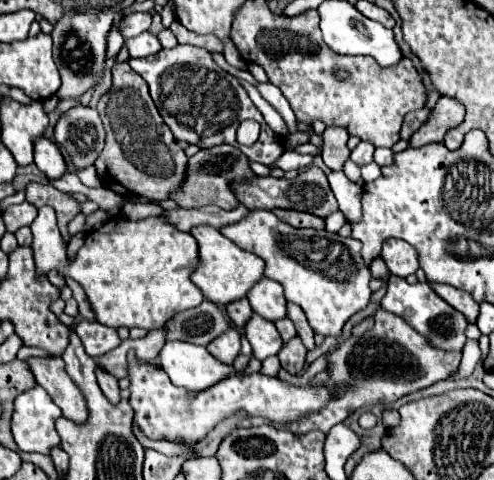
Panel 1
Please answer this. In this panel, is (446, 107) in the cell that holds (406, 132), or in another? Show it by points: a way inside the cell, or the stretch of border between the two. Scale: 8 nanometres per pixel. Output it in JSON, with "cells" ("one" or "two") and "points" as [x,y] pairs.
{"cells":"two","points":[[410,140],[431,118],[432,110]]}

